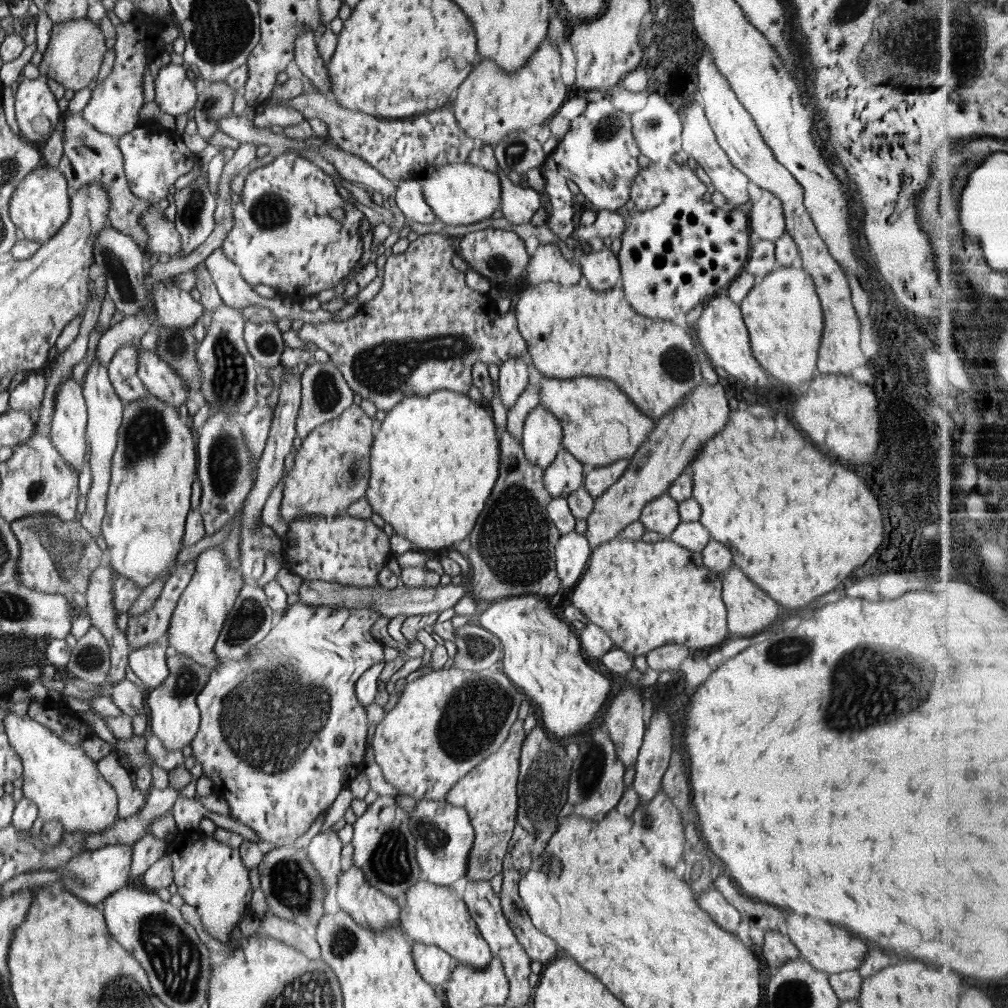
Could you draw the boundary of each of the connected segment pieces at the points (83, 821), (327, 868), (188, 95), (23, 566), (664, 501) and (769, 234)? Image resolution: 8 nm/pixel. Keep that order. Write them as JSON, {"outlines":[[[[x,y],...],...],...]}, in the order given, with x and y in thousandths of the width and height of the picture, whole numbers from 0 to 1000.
{"outlines":[[[[5,704],[5,724],[8,726],[9,736],[21,751],[24,758],[23,790],[33,794],[38,801],[38,811],[44,815],[58,814],[62,816],[63,826],[99,826],[109,821],[117,813],[117,791],[113,782],[97,766],[96,754],[89,752],[81,739],[72,739],[57,729],[49,720],[44,720],[30,709],[14,708],[12,704]]],[[[329,820],[317,823],[305,839],[307,852],[322,877],[322,888],[328,880],[333,879],[333,872],[338,866],[337,845],[339,840],[335,824],[329,823]]],[[[167,63],[159,67],[154,80],[154,101],[165,113],[174,117],[188,113],[195,100],[198,81],[192,81],[188,72],[177,63]]],[[[50,509],[29,511],[10,519],[13,530],[21,543],[19,577],[46,589],[63,589],[68,593],[74,589],[84,590],[91,569],[105,562],[105,546],[97,542],[93,531],[85,527],[79,514],[62,517]]],[[[660,489],[640,502],[634,518],[641,527],[653,528],[663,534],[676,520],[674,500]]],[[[756,188],[756,194],[744,206],[743,224],[754,238],[770,240],[780,230],[776,199],[763,188]]]]}

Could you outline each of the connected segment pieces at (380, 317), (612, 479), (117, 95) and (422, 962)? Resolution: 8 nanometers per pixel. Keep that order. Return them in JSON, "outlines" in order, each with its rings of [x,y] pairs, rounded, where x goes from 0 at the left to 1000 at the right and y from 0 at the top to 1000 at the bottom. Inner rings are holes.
{"outlines":[[[[441,228],[435,231],[423,231],[417,233],[409,239],[405,246],[397,252],[387,253],[384,256],[381,265],[380,283],[377,290],[371,294],[370,298],[363,300],[354,310],[339,318],[325,318],[315,320],[302,320],[295,329],[300,338],[312,339],[315,345],[322,347],[328,355],[328,358],[337,367],[339,373],[343,376],[345,383],[353,390],[357,391],[360,396],[366,396],[374,403],[375,407],[386,408],[391,405],[399,396],[405,394],[423,393],[431,388],[443,387],[451,390],[463,391],[466,383],[469,381],[467,367],[471,359],[498,362],[499,359],[509,355],[520,355],[524,350],[522,338],[519,336],[513,322],[511,310],[503,309],[497,312],[492,305],[492,299],[489,291],[476,292],[466,287],[460,277],[461,271],[454,269],[448,263],[450,256],[450,246],[448,245],[449,236],[441,231]]],[[[617,454],[601,462],[582,465],[578,482],[581,483],[584,492],[589,496],[597,492],[619,470],[624,457]]],[[[154,17],[153,22],[119,22],[111,48],[114,61],[111,72],[91,88],[91,97],[79,112],[78,117],[87,120],[100,134],[107,132],[118,137],[139,124],[137,111],[143,101],[143,74],[145,65],[179,36],[178,29],[167,27]]],[[[409,935],[409,948],[415,966],[425,976],[431,978],[441,977],[446,971],[446,956],[448,949],[435,938]]]]}

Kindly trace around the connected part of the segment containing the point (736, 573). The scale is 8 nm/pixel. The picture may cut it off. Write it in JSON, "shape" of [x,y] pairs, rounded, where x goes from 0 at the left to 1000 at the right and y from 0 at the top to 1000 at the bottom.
{"shape":[[[726,562],[721,571],[716,575],[716,593],[721,601],[721,623],[725,631],[742,631],[754,625],[767,624],[766,617],[772,613],[772,599],[756,587],[749,577],[746,577],[734,563]]]}

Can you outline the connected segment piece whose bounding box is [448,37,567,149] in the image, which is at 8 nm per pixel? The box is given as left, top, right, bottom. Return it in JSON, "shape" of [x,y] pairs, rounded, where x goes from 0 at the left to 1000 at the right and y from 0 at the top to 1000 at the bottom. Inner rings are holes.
{"shape":[[[542,37],[536,48],[528,53],[522,65],[518,65],[510,73],[502,73],[500,69],[494,69],[488,61],[476,62],[460,82],[454,86],[448,101],[444,104],[450,110],[452,119],[458,129],[465,136],[471,137],[473,143],[485,143],[489,148],[498,141],[498,137],[504,135],[508,130],[533,129],[545,120],[552,110],[563,99],[562,85],[557,77],[556,66],[558,58],[552,44],[548,44]]]}

